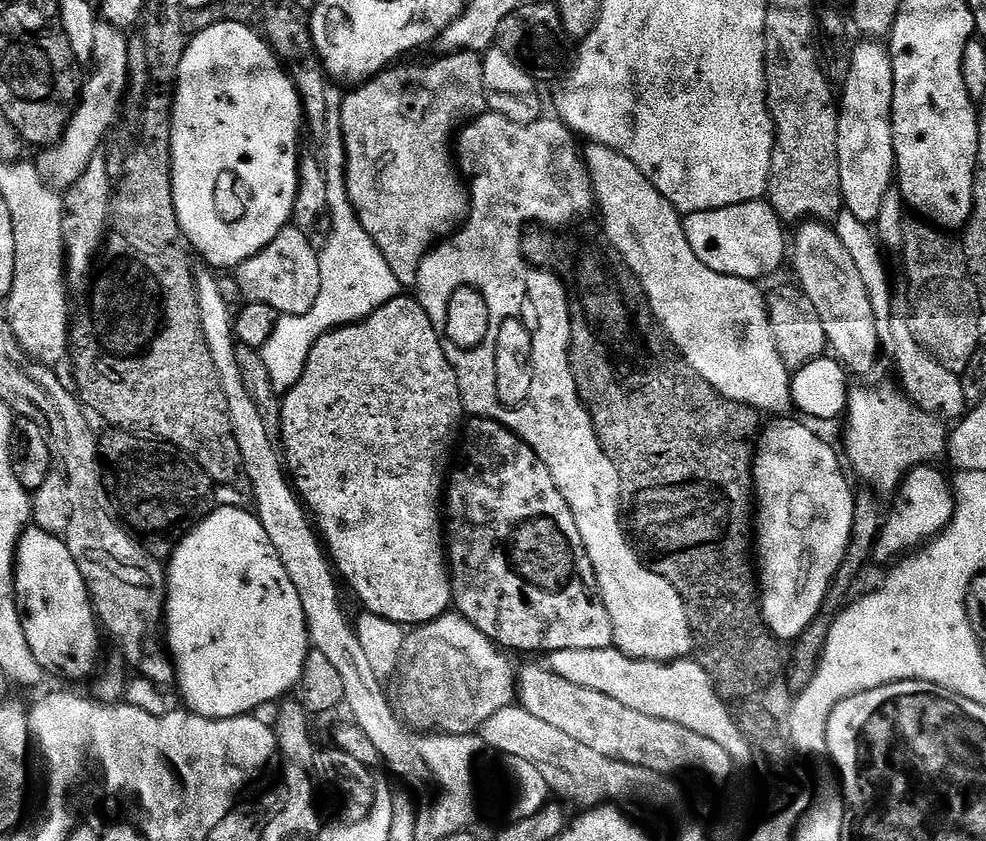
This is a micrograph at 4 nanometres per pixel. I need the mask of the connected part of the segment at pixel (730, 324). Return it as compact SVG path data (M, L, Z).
M595 142L589 143L587 147L582 152L584 165L592 176L592 193L596 195L598 212L600 208L600 216L604 219L607 243L615 248L626 266L630 266L632 273L640 280L657 322L676 351L707 384L714 386L714 390L721 392L727 400L748 404L761 414L787 413L784 411L793 407L790 369L782 362L782 354L778 354L778 342L774 342L774 330L770 326L768 301L765 293L760 293L761 285L718 274L718 270L710 270L710 266L706 266L706 262L702 262L698 254L690 250L681 213L677 212L673 204L666 202L658 190L654 190L642 170L638 170L630 158L618 154L618 150L610 150Z

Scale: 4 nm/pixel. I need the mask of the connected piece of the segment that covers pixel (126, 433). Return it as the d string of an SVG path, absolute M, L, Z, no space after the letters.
M108 430L108 433L99 437L100 463L104 473L104 486L119 519L140 541L147 552L155 560L167 561L171 557L177 544L196 527L200 521L205 520L214 507L214 482L198 466L193 456L188 455L173 444L166 444L163 440L149 438L144 434L137 434L131 430Z

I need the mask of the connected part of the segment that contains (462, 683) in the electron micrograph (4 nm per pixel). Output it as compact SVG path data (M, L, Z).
M445 614L428 624L413 627L405 635L400 665L394 675L394 700L399 715L413 729L421 728L420 732L424 734L433 730L446 736L479 733L491 716L517 699L518 672L515 667L512 669L508 656L507 651L501 650L493 640L486 638L486 634L482 634L482 630L475 628L465 616L459 614Z

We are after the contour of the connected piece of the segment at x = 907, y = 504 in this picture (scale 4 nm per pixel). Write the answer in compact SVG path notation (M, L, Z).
M920 464L912 468L905 476L903 484L900 485L896 498L896 505L893 506L892 512L890 508L884 525L880 527L880 536L872 552L872 560L875 563L887 565L901 554L908 554L919 549L925 542L937 536L951 522L952 515L956 512L953 481L949 477L947 480L932 464Z

